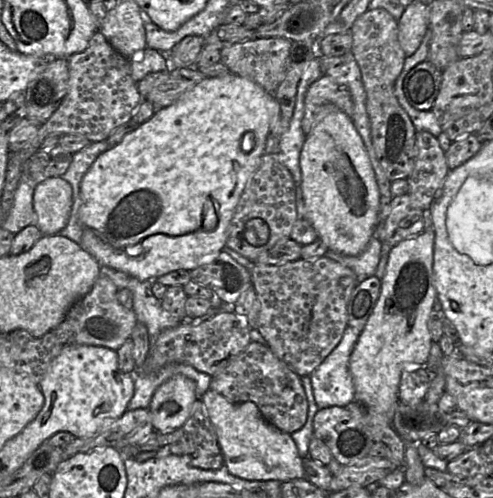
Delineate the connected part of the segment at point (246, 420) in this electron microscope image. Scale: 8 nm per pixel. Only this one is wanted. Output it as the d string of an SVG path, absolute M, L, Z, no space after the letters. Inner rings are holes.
M208 389L201 398L207 408L210 421L215 429L218 444L228 471L246 480L277 480L281 482L304 479L303 458L291 435L268 423L253 402L233 403L213 389Z

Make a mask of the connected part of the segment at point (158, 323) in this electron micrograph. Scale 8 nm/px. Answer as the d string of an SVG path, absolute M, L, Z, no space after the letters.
M100 266L100 275L111 279L119 290L123 288L131 290L137 321L148 330L149 348L162 331L182 323L183 320L166 311L162 307L161 300L154 296L151 280L140 281L126 272L108 266Z

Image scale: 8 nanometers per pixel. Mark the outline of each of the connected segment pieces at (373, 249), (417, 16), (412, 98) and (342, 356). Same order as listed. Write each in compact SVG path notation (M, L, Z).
M373 236L367 248L358 256L345 256L331 250L328 250L324 256L350 268L355 273L358 283L361 283L375 274L380 255L381 242Z
M412 1L398 21L398 41L406 57L411 56L419 47L429 28L429 6Z
M428 60L412 68L403 80L403 93L417 110L431 110L439 93L442 72Z
M348 326L338 345L310 374L314 399L319 409L345 407L355 400L349 358L360 333Z

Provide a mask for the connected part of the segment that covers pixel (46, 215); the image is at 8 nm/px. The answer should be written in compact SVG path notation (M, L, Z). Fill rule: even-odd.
M62 177L36 185L33 193L35 225L42 235L56 235L67 225L72 206L72 187Z

